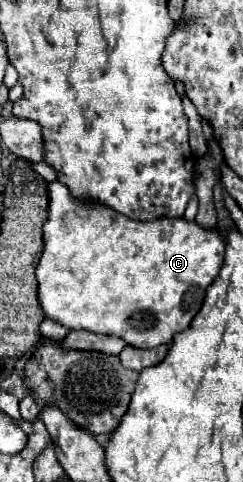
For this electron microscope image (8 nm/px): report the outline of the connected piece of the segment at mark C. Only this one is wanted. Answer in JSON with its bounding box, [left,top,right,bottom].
[36,180,224,350]

